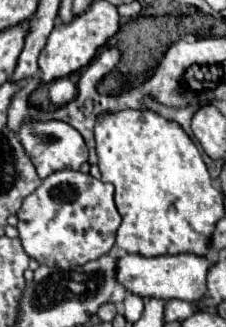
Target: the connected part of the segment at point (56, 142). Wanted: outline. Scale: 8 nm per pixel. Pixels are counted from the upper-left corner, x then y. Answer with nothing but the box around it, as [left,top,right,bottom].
[18,121,88,179]

